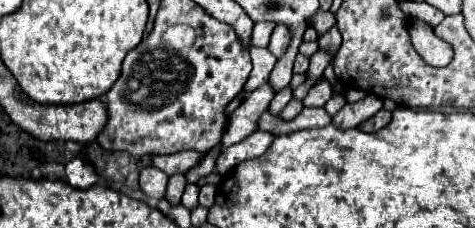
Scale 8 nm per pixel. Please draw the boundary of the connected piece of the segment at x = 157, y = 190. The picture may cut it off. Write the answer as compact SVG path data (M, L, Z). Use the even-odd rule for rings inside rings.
M142 167L140 169L140 189L150 199L162 199L166 193L168 175L158 171L156 167Z

